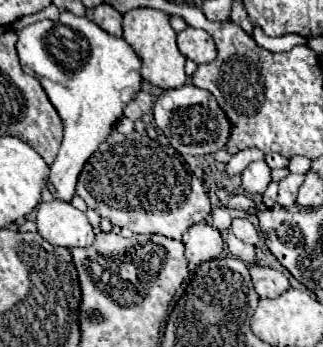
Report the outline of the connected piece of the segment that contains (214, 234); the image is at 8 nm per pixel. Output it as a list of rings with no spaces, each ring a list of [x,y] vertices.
[[[206,222],[192,224],[184,232],[182,242],[186,246],[186,258],[188,258],[188,266],[192,272],[198,268],[198,264],[218,258],[224,252],[224,240],[220,232]]]

